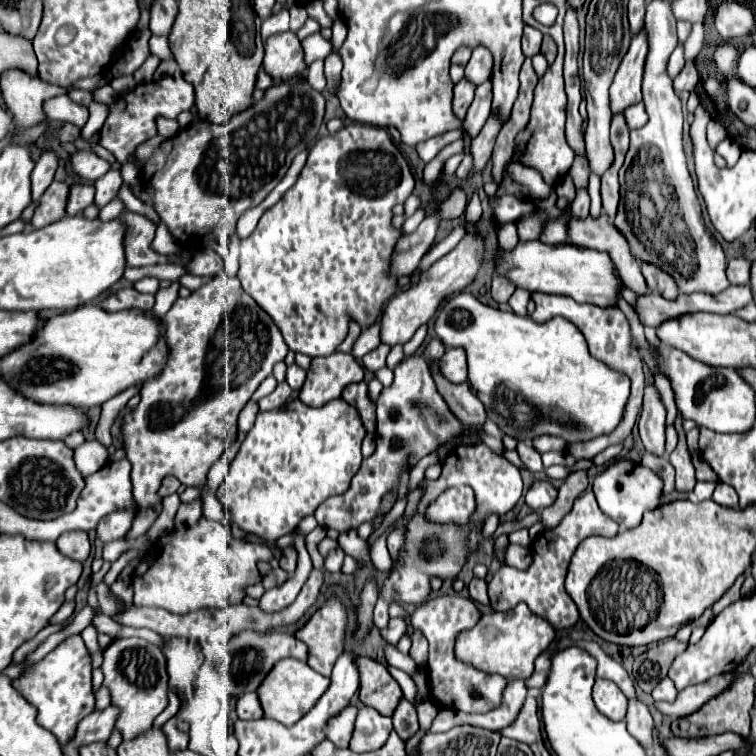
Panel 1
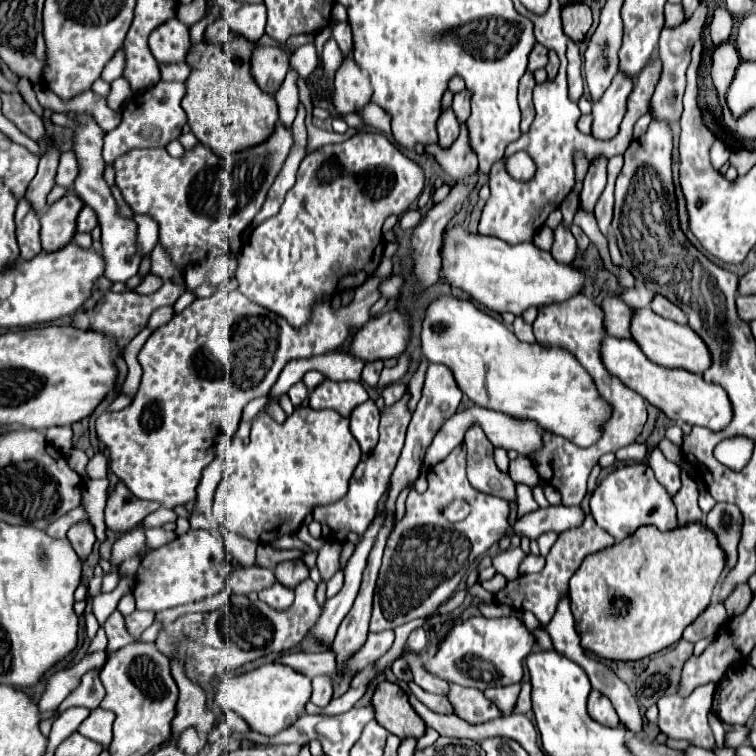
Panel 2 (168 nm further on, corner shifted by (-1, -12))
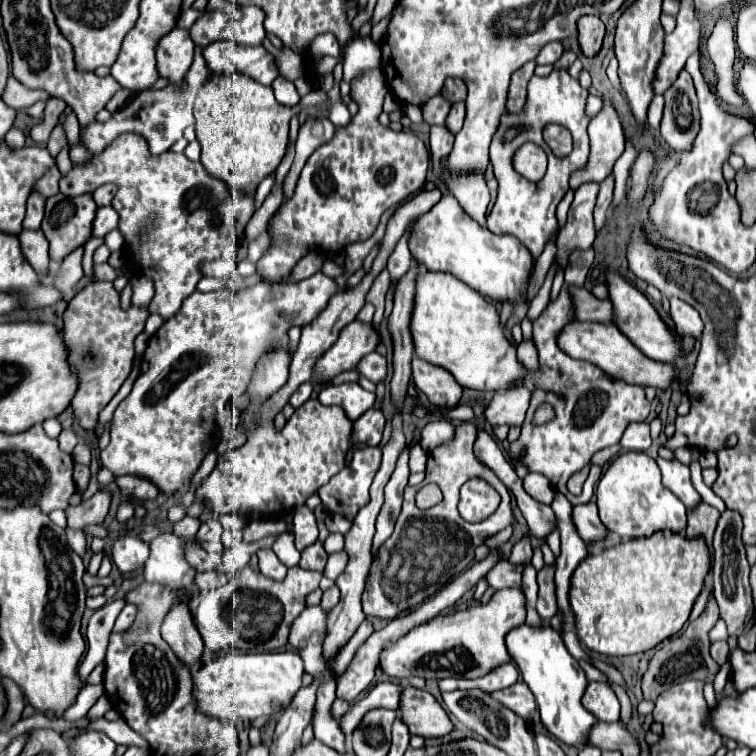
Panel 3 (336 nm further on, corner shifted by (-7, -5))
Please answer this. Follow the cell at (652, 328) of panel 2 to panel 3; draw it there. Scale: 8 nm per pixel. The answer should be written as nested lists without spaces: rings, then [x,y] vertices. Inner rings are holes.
[[[605,271],[607,273],[607,283],[609,283],[609,299],[613,301],[615,307],[615,325],[621,329],[621,333],[625,333],[649,359],[653,361],[661,361],[661,363],[675,363],[677,357],[689,355],[695,349],[697,339],[693,337],[681,337],[677,331],[669,329],[661,315],[657,313],[657,309],[653,307],[653,303],[639,291],[635,289],[629,281],[625,281],[623,277],[619,277],[617,273]]]

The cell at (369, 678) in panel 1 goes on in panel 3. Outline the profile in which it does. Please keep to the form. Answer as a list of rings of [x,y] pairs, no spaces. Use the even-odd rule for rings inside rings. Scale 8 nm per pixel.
[[[403,685],[399,709],[401,709],[401,721],[409,727],[411,735],[421,735],[429,739],[429,737],[443,737],[449,731],[453,731],[447,713],[425,689]]]

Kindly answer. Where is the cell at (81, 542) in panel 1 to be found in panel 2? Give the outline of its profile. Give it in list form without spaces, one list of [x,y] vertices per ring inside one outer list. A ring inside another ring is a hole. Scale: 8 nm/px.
[[[73,524],[67,532],[67,538],[73,546],[73,550],[79,554],[81,560],[85,560],[95,544],[95,534],[93,534],[93,524]]]

